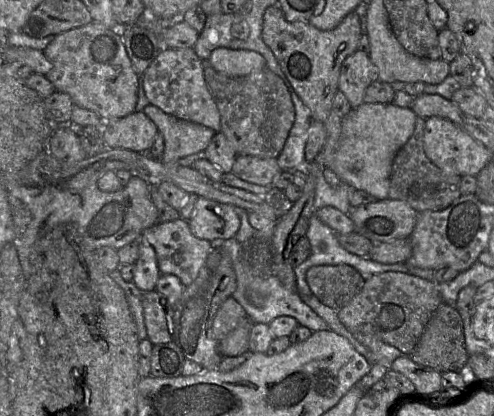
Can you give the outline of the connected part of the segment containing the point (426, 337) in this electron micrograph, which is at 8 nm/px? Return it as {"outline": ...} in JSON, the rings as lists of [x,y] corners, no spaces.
{"outline":[[[441,302],[437,306],[409,357],[413,362],[440,373],[449,371],[466,373],[469,355],[465,347],[462,317],[455,304]]]}

